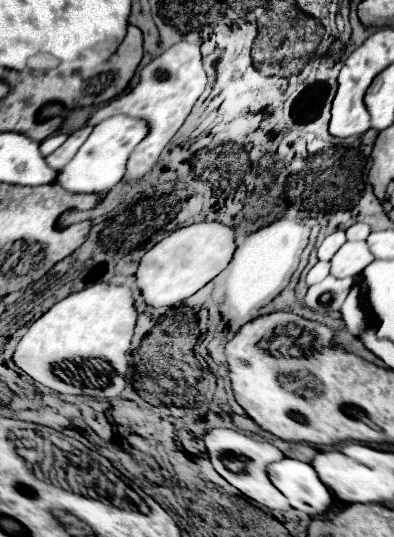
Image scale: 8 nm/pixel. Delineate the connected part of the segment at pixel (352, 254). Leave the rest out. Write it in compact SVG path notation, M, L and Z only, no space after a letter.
M349 240L345 242L341 248L339 248L339 252L333 256L333 260L331 260L331 274L335 276L335 278L353 278L353 285L355 283L355 278L363 272L363 268L367 268L367 264L371 264L373 260L375 260L375 256L371 254L371 250L367 248L365 240Z

